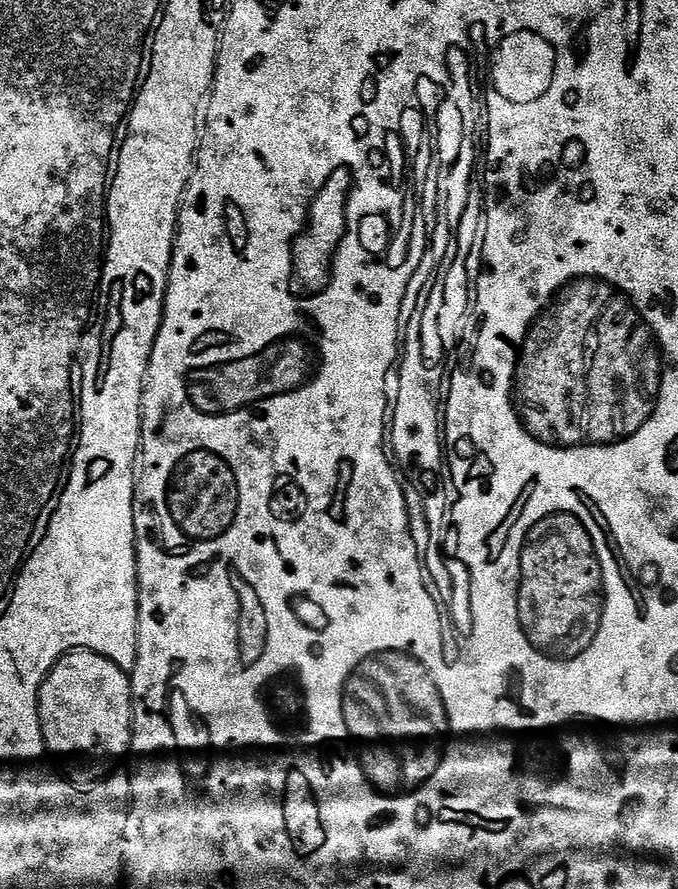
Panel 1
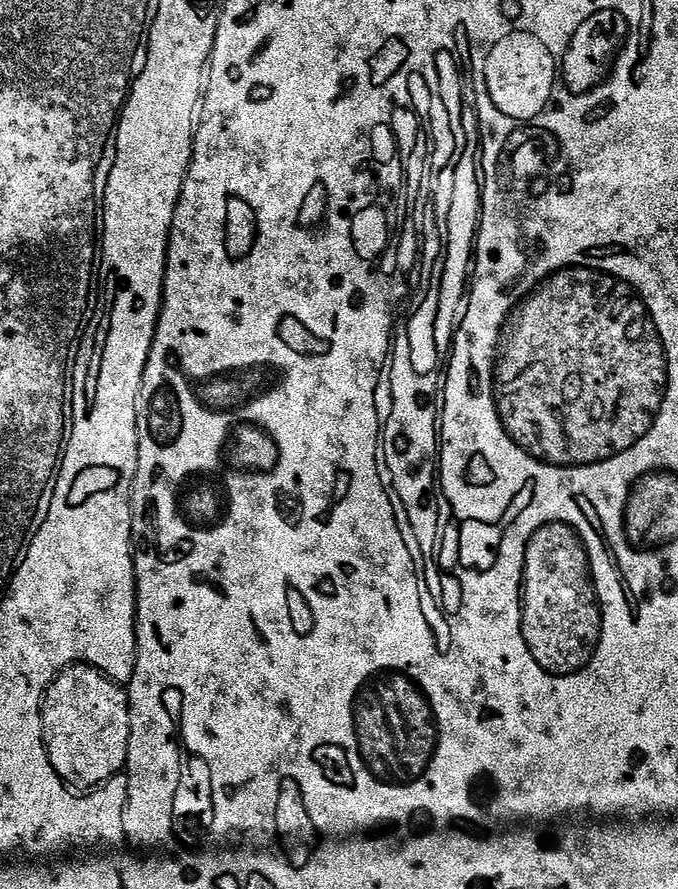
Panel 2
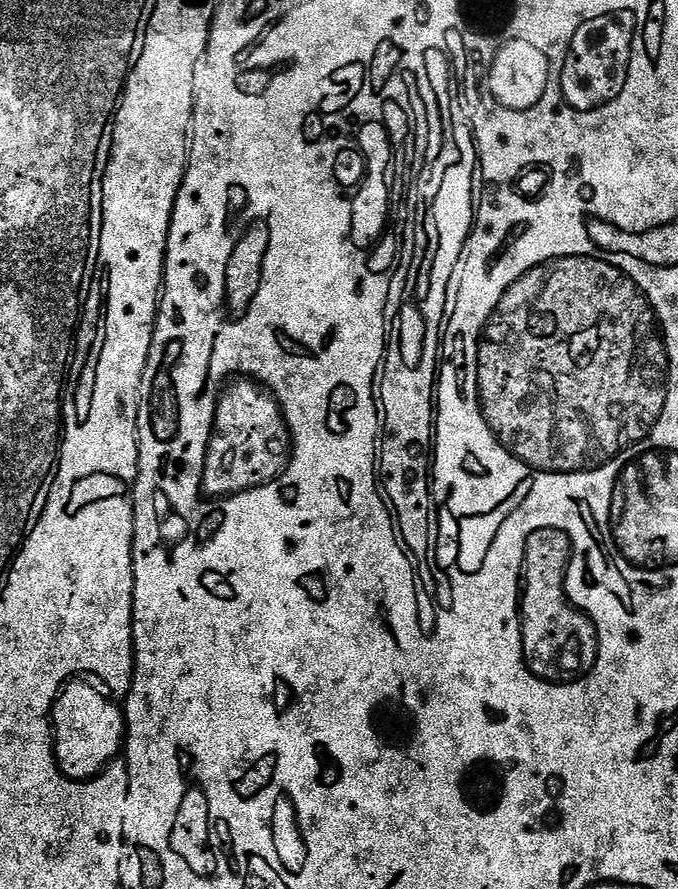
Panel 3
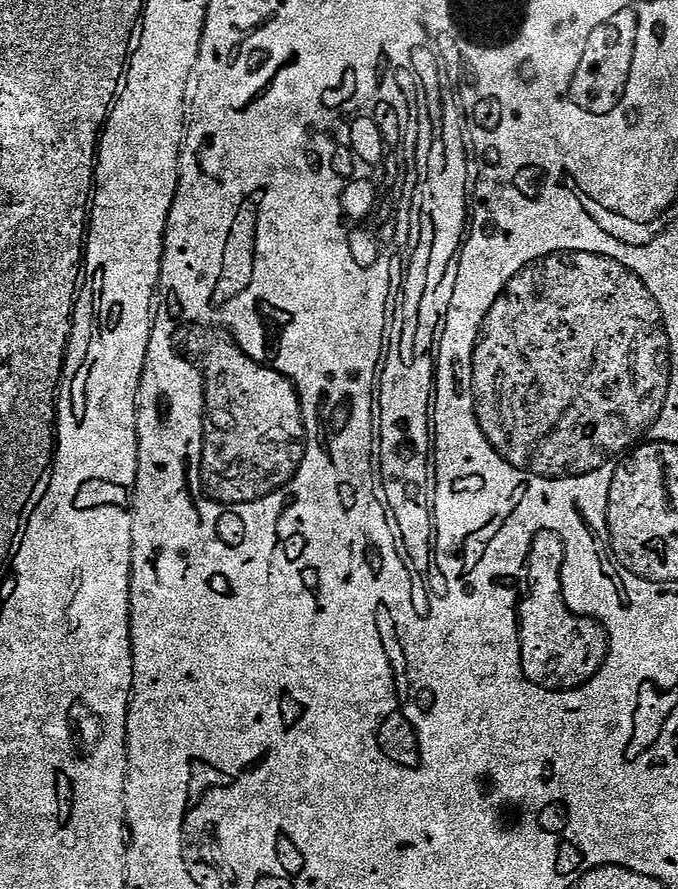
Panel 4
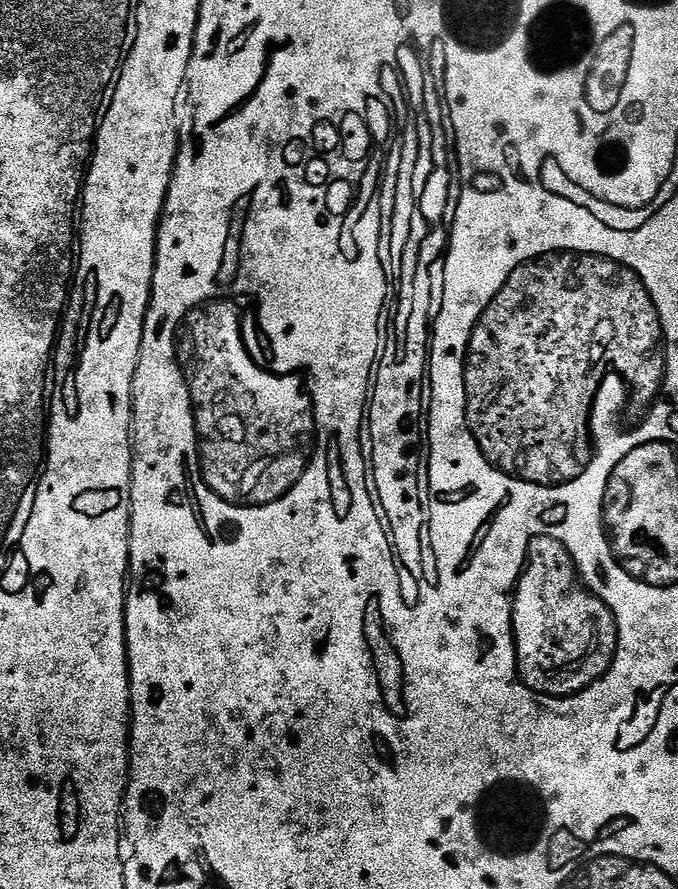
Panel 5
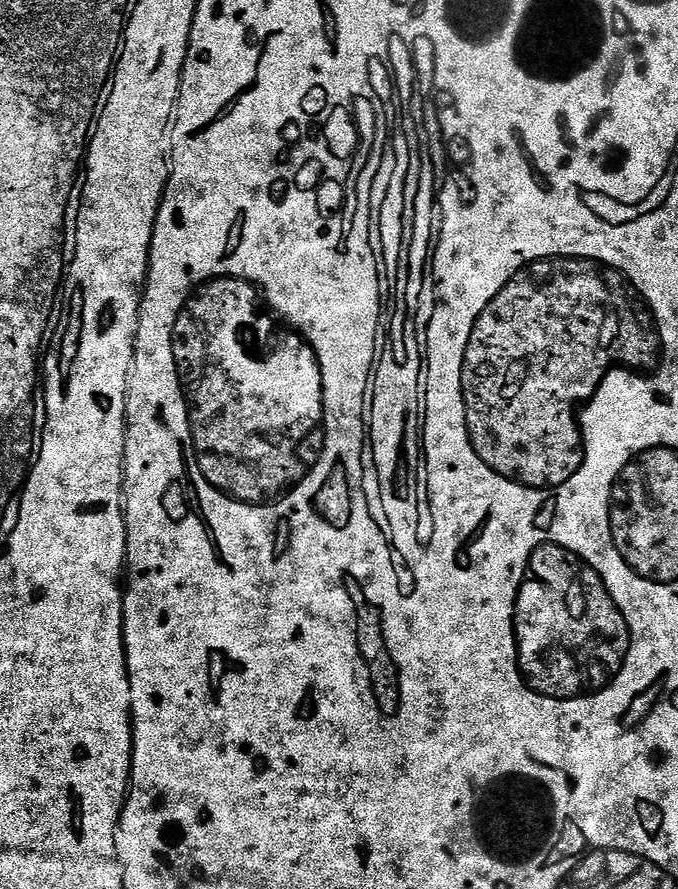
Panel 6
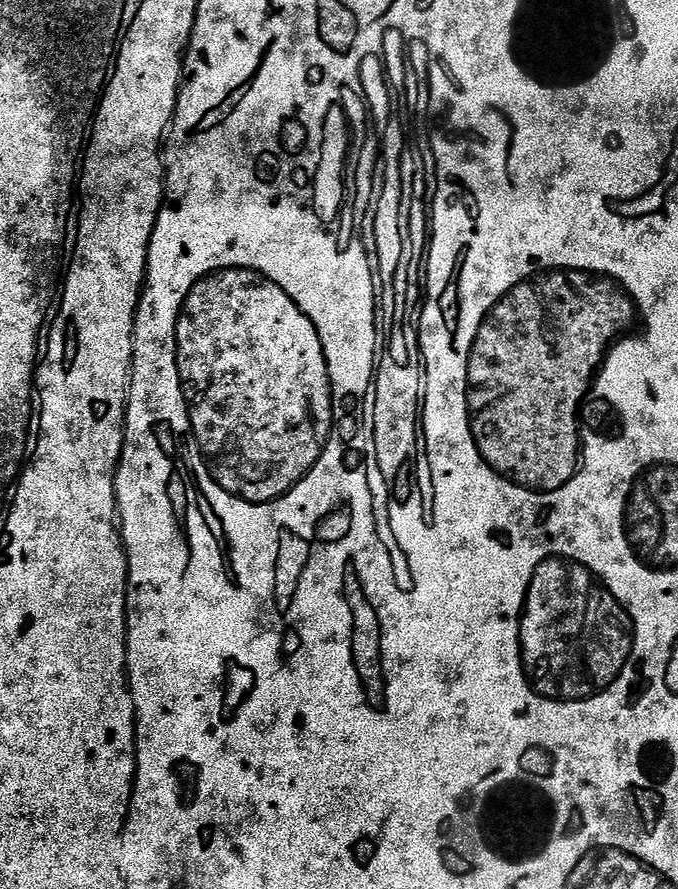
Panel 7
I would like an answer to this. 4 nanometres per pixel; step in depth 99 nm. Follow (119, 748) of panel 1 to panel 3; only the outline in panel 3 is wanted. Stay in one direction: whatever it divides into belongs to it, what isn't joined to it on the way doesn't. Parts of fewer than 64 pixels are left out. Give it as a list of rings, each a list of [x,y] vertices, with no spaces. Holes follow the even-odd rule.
[[[76,678],[65,684],[60,689],[60,695],[56,697],[56,704],[52,708],[50,717],[52,747],[56,750],[57,769],[63,772],[69,780],[92,780],[95,778],[98,774],[95,760],[96,743],[99,742],[100,735],[107,728],[115,726],[116,720],[112,716],[119,717],[121,712],[121,705],[111,695],[101,691],[95,683],[84,678]]]

